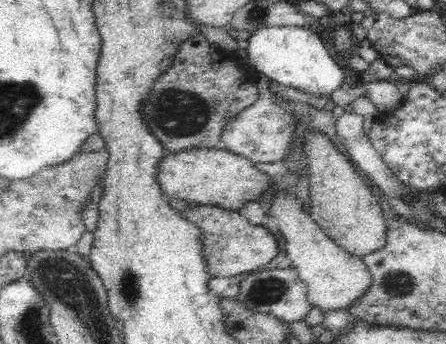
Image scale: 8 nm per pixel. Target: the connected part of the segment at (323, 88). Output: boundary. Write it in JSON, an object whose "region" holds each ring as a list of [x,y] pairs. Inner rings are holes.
{"region":[[[260,26],[243,45],[249,64],[264,80],[323,96],[342,85],[342,68],[328,54],[322,40],[306,26]]]}

